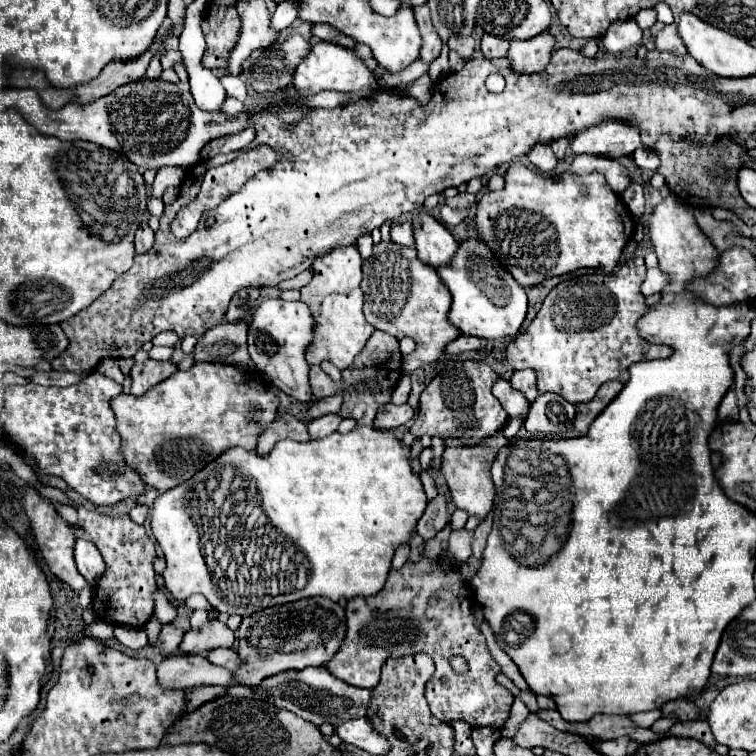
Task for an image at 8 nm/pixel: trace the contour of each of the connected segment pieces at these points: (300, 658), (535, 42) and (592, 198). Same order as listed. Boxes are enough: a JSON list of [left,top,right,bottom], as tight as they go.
[[237,597,345,685],[507,31,553,73],[475,163,635,289]]

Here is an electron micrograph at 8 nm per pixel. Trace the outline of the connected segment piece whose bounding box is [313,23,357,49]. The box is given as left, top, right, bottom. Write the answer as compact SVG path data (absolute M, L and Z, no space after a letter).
M315 23L315 25L313 25L313 37L319 39L319 41L327 41L327 43L341 45L341 47L345 47L345 49L353 49L353 47L357 45L351 37L345 37L341 31L333 29L333 27L327 25L327 23Z

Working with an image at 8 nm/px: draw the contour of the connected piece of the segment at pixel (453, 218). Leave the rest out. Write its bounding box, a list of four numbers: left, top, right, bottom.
[441,205,469,225]

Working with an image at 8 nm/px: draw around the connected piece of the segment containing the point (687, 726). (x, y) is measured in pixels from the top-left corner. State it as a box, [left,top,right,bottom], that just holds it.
[669,721,715,747]

